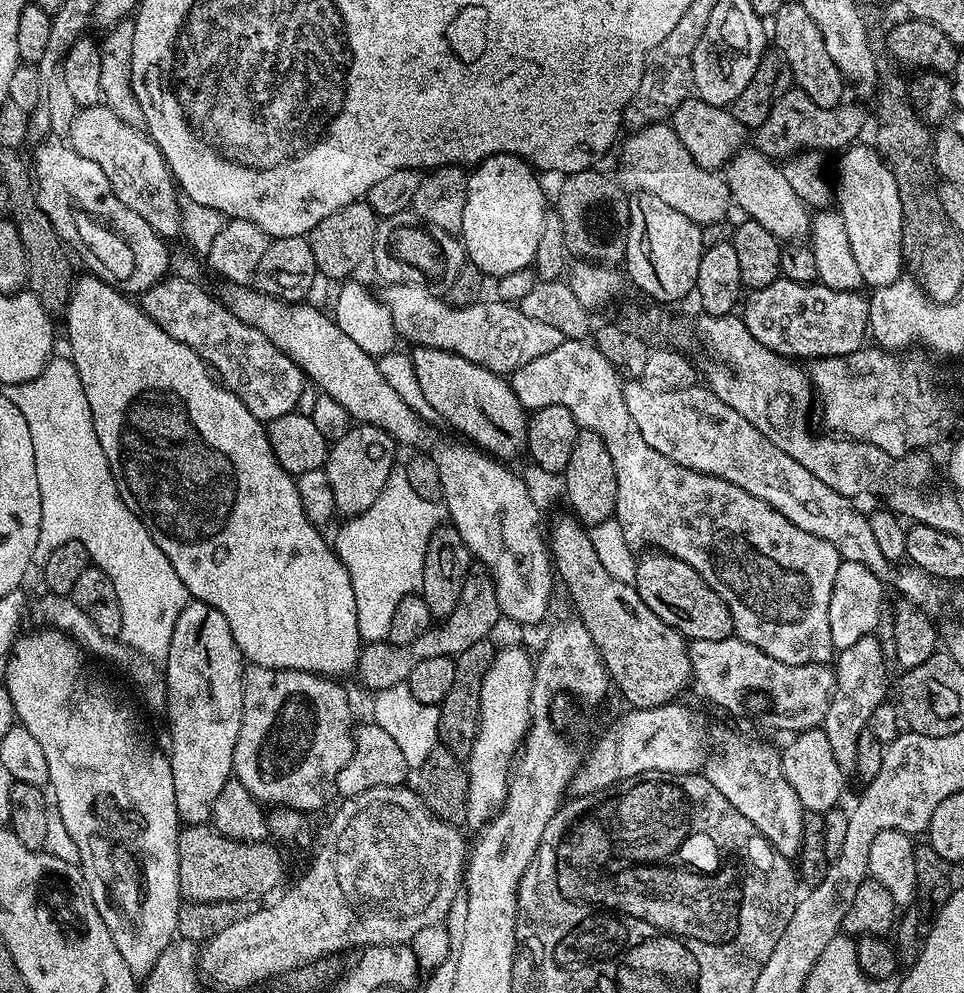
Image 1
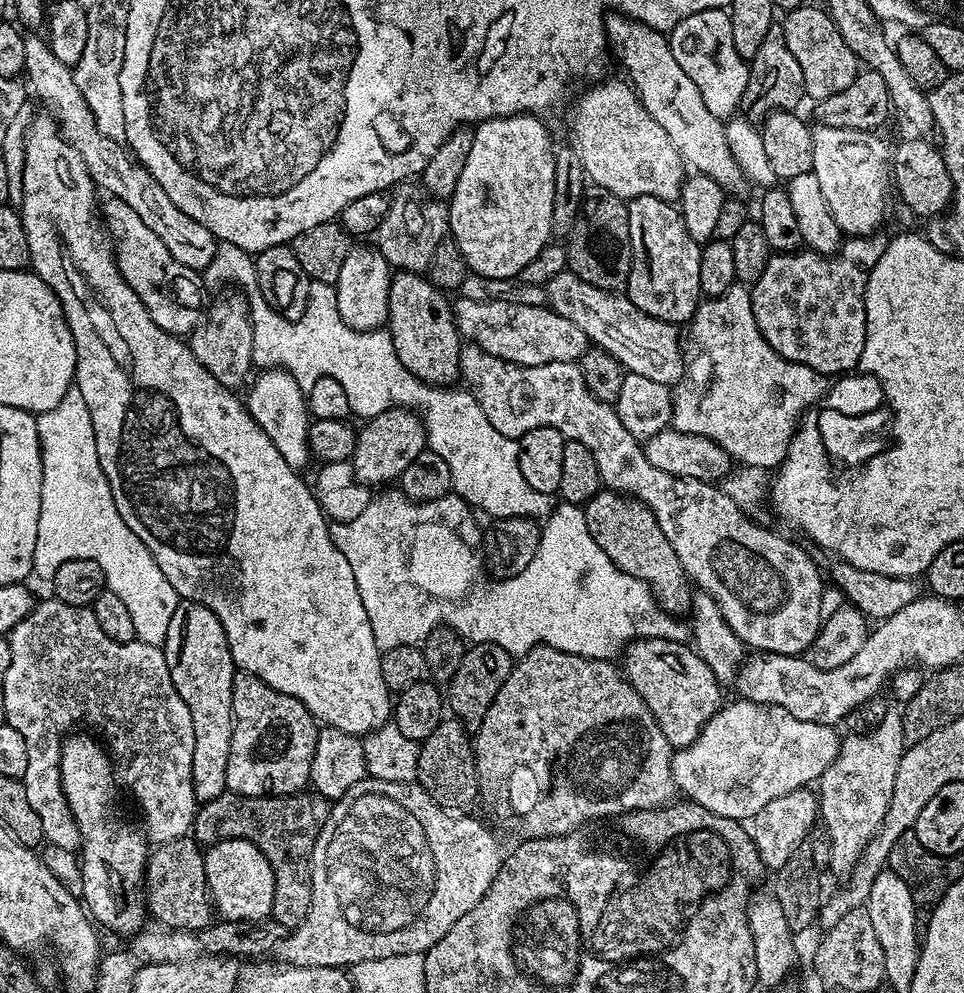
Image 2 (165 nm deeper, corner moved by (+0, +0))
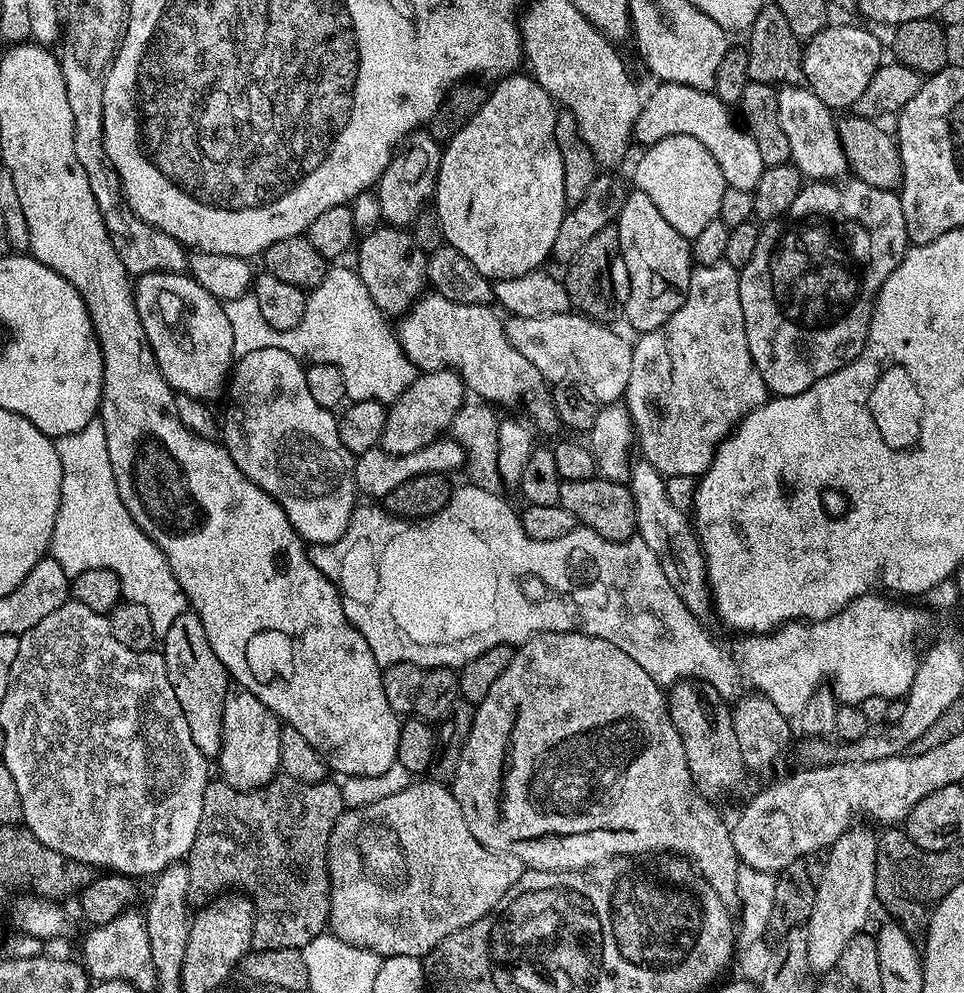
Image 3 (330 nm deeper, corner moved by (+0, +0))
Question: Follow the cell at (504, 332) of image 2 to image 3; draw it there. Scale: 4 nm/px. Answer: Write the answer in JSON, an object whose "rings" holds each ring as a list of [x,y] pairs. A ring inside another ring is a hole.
{"rings":[[[575,310],[538,318],[508,316],[504,320],[506,338],[510,338],[510,346],[514,346],[514,350],[518,350],[522,358],[530,361],[530,366],[538,369],[549,385],[571,384],[581,389],[585,396],[592,397],[600,406],[617,403],[623,397],[626,386],[630,382],[632,344],[624,341],[612,328],[615,327],[598,320],[591,320],[589,316]]]}

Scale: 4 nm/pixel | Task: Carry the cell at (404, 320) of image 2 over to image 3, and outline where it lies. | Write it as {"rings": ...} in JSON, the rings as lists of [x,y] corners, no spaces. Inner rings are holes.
{"rings":[[[400,226],[383,227],[376,228],[365,236],[363,233],[359,237],[354,267],[362,282],[366,282],[366,290],[370,290],[370,298],[374,298],[381,312],[389,317],[399,318],[425,295],[428,258],[416,245],[416,239],[413,238],[411,231]]]}

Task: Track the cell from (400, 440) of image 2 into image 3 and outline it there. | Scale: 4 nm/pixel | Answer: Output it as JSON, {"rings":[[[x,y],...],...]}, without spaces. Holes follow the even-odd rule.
{"rings":[[[451,368],[417,375],[416,381],[398,399],[391,401],[379,447],[390,454],[414,454],[414,450],[430,446],[451,429],[454,414],[458,414],[465,402],[464,379]]]}

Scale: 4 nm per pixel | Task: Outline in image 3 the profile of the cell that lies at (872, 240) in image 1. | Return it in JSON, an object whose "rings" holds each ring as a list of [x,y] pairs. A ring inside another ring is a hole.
{"rings":[[[784,86],[776,93],[778,98],[778,122],[790,141],[791,163],[795,164],[801,177],[812,182],[836,182],[850,165],[844,147],[840,145],[840,130],[837,121],[832,121],[833,109],[828,108],[806,86]]]}

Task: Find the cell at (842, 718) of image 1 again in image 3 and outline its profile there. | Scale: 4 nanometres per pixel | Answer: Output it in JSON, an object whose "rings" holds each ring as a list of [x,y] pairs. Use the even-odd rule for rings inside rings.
{"rings":[[[853,826],[842,833],[832,847],[827,849],[822,882],[816,884],[814,910],[806,925],[808,941],[806,958],[813,973],[829,972],[838,962],[842,950],[855,936],[861,935],[864,923],[872,912],[872,904],[877,903],[874,882],[874,862],[876,861],[877,833],[868,828]]]}

